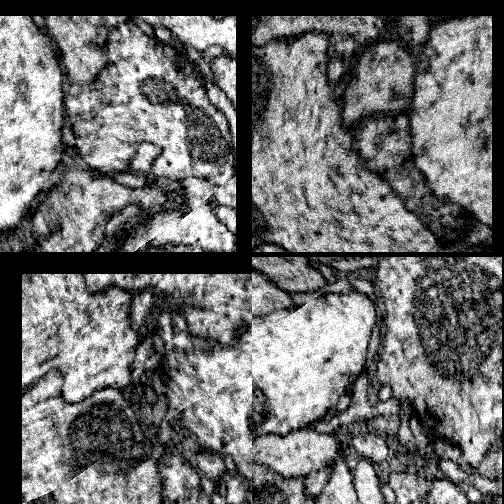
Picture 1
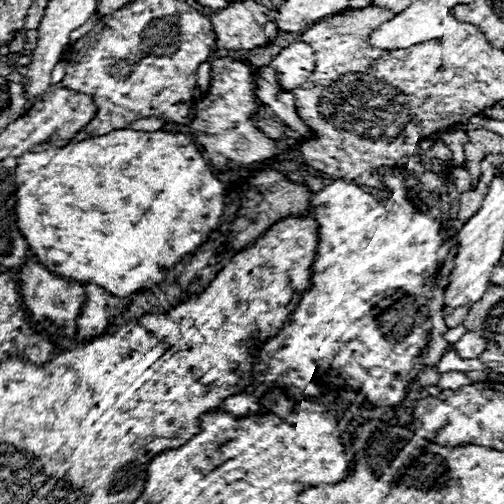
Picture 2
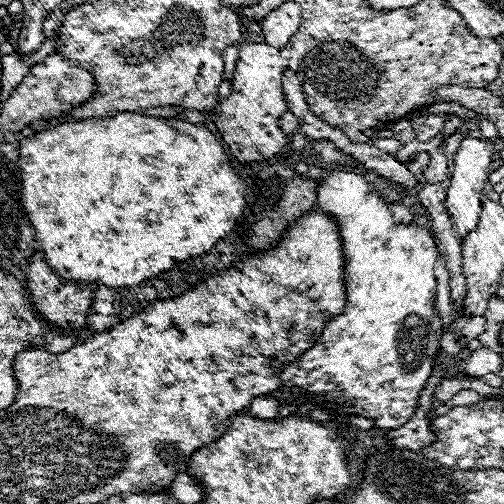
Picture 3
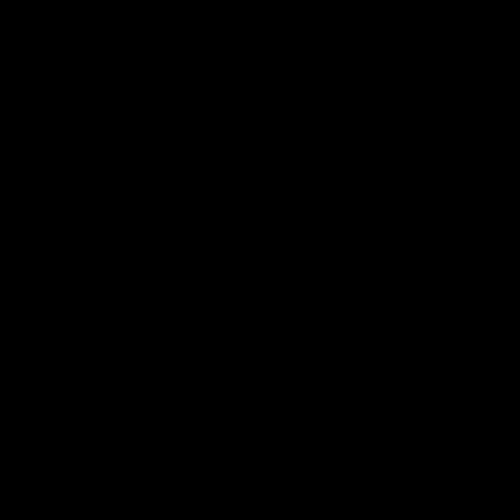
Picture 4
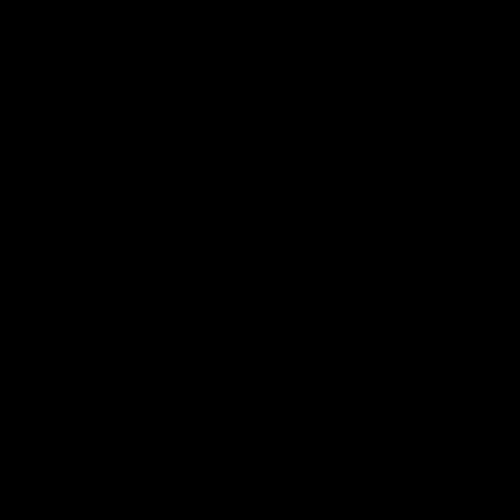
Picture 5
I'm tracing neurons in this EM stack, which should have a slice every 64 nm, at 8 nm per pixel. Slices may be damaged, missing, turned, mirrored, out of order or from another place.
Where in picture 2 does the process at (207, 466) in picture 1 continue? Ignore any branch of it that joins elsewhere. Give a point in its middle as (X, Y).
(427, 377)

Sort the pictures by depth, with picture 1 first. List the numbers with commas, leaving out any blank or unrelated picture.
1, 2, 3

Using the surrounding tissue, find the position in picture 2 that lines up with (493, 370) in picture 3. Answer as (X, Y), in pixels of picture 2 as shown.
(481, 354)

